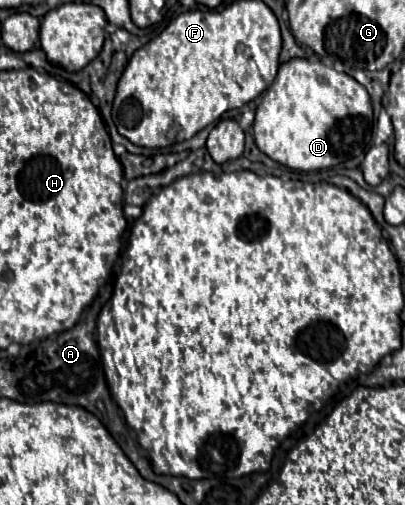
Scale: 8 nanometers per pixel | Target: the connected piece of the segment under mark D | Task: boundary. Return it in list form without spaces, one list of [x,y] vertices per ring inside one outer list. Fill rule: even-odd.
[[[293,58],[279,66],[275,80],[265,90],[253,122],[253,138],[257,148],[271,160],[293,170],[323,170],[345,160],[365,154],[369,148],[369,132],[373,124],[373,108],[367,90],[351,76],[325,66],[321,60]]]

